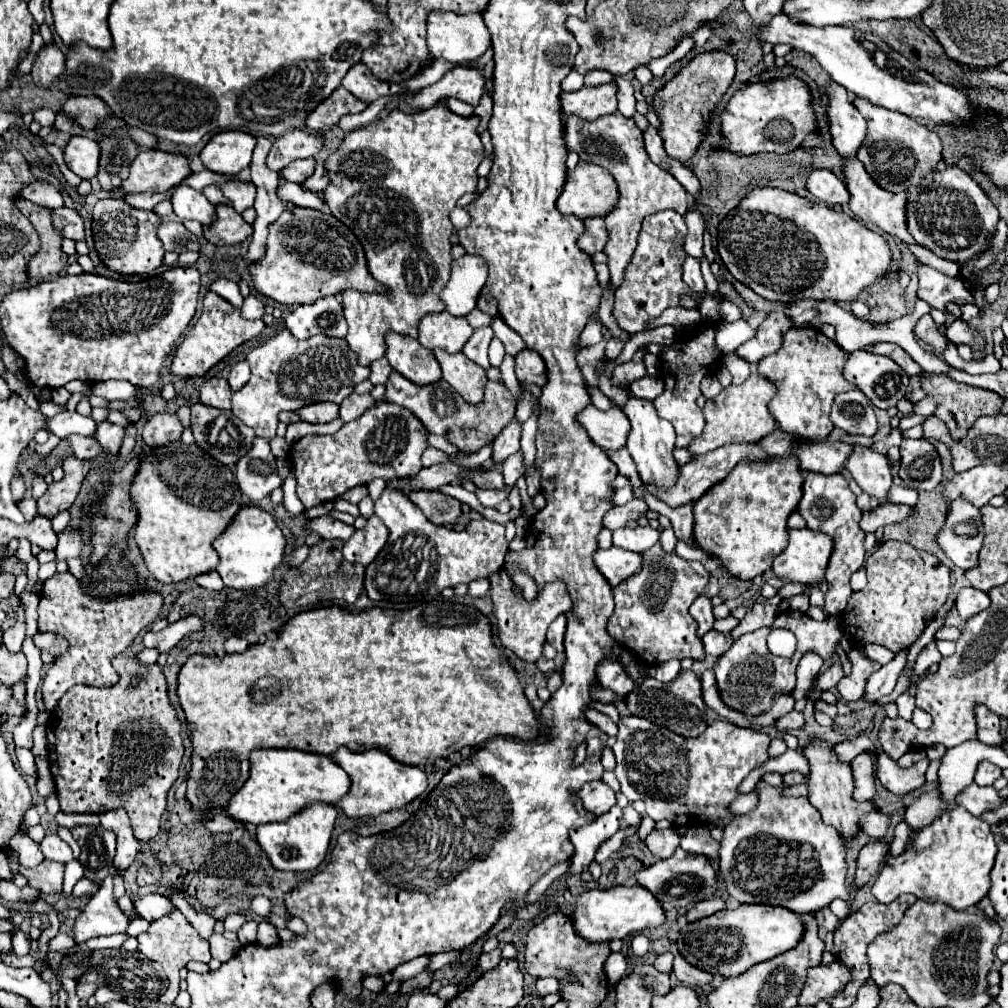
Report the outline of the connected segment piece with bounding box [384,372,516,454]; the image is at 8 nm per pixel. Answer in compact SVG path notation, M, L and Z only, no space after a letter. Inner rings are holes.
M398 372L390 374L384 400L410 410L414 416L418 416L418 420L426 426L430 434L438 434L446 438L458 450L466 450L466 454L474 454L482 446L492 442L500 434L500 430L514 418L514 410L516 410L516 400L502 382L500 384L488 382L484 400L472 406L456 390L452 390L444 380L438 380L436 384L430 384L430 386L418 386L406 380Z

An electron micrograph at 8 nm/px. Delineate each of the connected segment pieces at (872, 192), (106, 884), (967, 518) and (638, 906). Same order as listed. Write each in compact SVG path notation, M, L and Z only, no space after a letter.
M850 160L844 164L844 174L846 174L846 184L848 184L848 190L850 190L850 208L852 212L862 220L866 222L868 226L874 226L874 228L880 228L882 232L888 232L892 236L896 236L900 242L904 244L916 244L912 238L910 238L910 232L908 232L908 226L906 226L906 194L900 192L900 194L892 194L884 188L880 188L872 178L870 174L864 170L862 162L858 160Z
M106 876L100 890L92 900L84 906L82 914L76 918L74 924L74 940L76 942L88 942L96 936L108 936L116 932L126 932L130 918L120 912L116 906L116 900L112 896L114 876Z
M966 498L950 504L944 516L944 526L936 534L936 544L940 550L962 570L974 568L978 562L978 552L984 540L984 526L980 508L970 506Z
M616 886L608 890L588 890L584 892L572 912L572 922L578 934L590 942L610 942L624 938L632 932L642 932L644 928L656 928L666 924L666 910L644 886Z

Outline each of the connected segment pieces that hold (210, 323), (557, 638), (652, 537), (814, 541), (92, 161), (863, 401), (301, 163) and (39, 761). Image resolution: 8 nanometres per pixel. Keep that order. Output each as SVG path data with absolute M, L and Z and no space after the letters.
M208 292L204 296L204 312L202 312L200 320L192 326L192 330L184 336L178 350L174 352L170 370L172 370L172 374L178 374L178 376L204 376L214 364L218 364L224 356L228 356L236 346L258 336L264 328L266 328L266 324L262 320L242 318L240 308L232 306L222 296Z
M560 614L560 616L550 624L548 634L546 634L548 644L554 646L558 652L564 652L564 646L562 646L562 642L564 642L564 632L566 632L566 618L564 618L564 614Z
M638 526L634 530L630 528L618 528L614 532L614 546L620 546L624 550L634 550L634 552L644 552L652 548L659 541L658 530L650 526Z
M810 528L790 530L788 546L774 558L772 570L786 582L824 582L826 566L832 552L834 542L828 534L814 532Z
M72 136L64 148L64 160L72 172L80 178L96 176L100 162L100 146L96 140L86 136Z
M850 390L838 394L832 406L830 420L834 426L856 436L874 436L876 434L876 414L870 400L860 390Z
M314 158L294 160L294 162L290 162L290 166L286 166L286 168L282 170L282 176L284 176L288 182L302 184L306 178L310 178L310 176L314 174L314 166L316 166L316 160L314 160Z
M36 758L36 765L38 768L38 782L36 782L36 788L38 788L38 794L42 798L46 798L48 794L52 794L52 788L54 788L54 782L52 782L52 774L50 774L50 764L47 758Z

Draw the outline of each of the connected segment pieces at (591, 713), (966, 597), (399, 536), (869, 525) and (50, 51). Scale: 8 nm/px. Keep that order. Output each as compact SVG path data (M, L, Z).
M593 708L584 710L584 714L590 722L608 734L609 737L615 737L617 735L618 726L611 720L609 716Z
M962 588L956 598L956 608L962 620L968 620L970 616L986 610L990 606L990 596L978 588Z
M384 490L382 496L376 500L376 516L388 526L390 536L378 558L366 568L366 594L370 600L390 600L390 602L406 602L406 604L418 604L434 598L444 588L454 588L456 584L464 582L470 584L476 578L488 578L492 572L498 572L504 564L504 556L508 552L508 540L504 536L504 526L494 524L490 520L472 520L472 524L464 530L452 530L446 526L432 524L410 498L406 498L400 492Z
M884 504L870 512L864 512L862 520L860 520L860 528L864 532L876 532L878 528L888 526L888 524L906 522L910 516L914 516L914 512L916 510L906 504Z
M44 46L32 68L32 80L34 84L48 88L56 78L62 76L62 70L66 70L66 56L56 46Z

